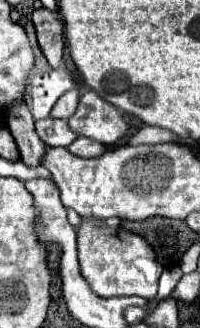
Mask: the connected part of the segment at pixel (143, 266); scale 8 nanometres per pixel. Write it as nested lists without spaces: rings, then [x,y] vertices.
[[[82,217],[82,223],[76,233],[80,271],[96,295],[100,297],[140,295],[146,299],[156,297],[162,265],[156,261],[152,247],[142,237],[122,227],[108,227],[102,219],[94,217]]]

